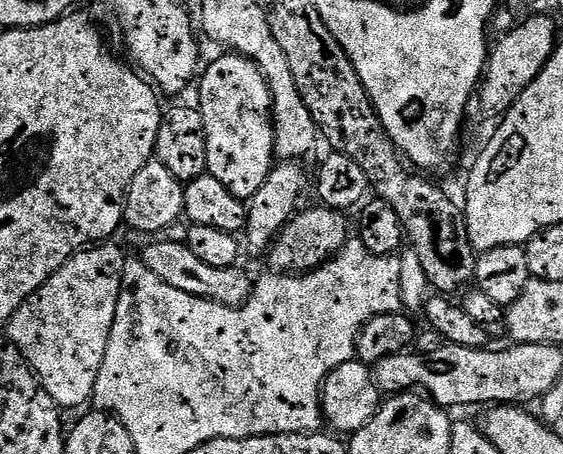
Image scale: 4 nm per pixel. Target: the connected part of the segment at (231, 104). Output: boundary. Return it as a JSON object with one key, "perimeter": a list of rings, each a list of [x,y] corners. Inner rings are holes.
{"perimeter":[[[221,54],[218,60],[213,60],[209,64],[209,69],[202,71],[199,76],[199,84],[201,80],[201,104],[199,103],[199,111],[203,118],[203,130],[205,131],[205,167],[208,175],[219,178],[219,182],[223,182],[223,186],[227,186],[227,190],[231,190],[231,194],[235,194],[243,201],[250,201],[263,186],[263,182],[267,182],[267,174],[273,168],[275,163],[275,153],[273,150],[273,121],[271,119],[271,109],[273,107],[273,95],[269,93],[269,83],[265,81],[264,74],[259,70],[259,66],[254,60],[249,60],[246,56],[236,54]]]}

